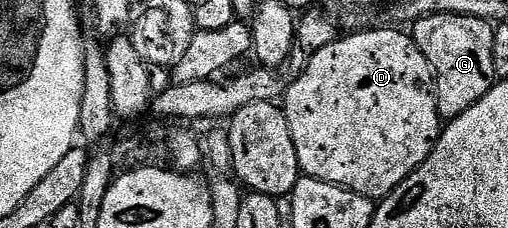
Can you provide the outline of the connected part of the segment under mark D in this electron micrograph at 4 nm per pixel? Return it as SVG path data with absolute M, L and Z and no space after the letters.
M366 27L361 31L355 31L349 35L343 35L337 41L328 43L328 47L320 47L320 51L309 54L306 66L302 74L294 82L287 84L284 89L284 112L286 122L292 135L292 143L296 147L296 159L298 168L305 176L314 177L317 181L327 181L333 185L339 185L345 189L351 189L353 193L359 193L371 199L387 197L408 175L412 175L428 159L428 155L434 150L438 142L440 132L440 118L438 115L438 99L432 88L432 70L428 59L420 51L420 47L414 41L409 32L401 33L398 29L374 29Z

